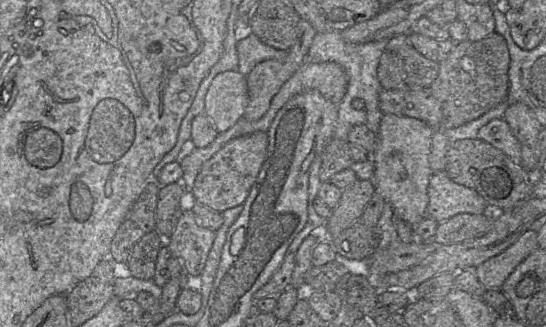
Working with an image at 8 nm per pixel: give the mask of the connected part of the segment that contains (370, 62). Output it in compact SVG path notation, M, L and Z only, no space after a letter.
M332 29L317 32L315 35L306 62L335 62L343 67L348 77L347 90L338 104L338 118L334 131L339 131L344 122L349 119L351 101L358 97L365 103L364 111L367 113L367 127L374 133L378 133L380 120L383 116L379 108L379 93L383 88L377 77L377 69L387 42L388 40L378 40L366 43L351 43L342 38L341 31Z

